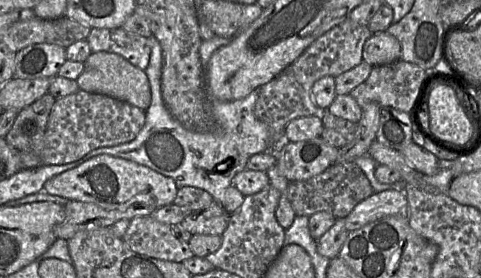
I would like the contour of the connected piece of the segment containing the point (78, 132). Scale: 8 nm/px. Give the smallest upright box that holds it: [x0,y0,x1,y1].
[42,90,146,165]

